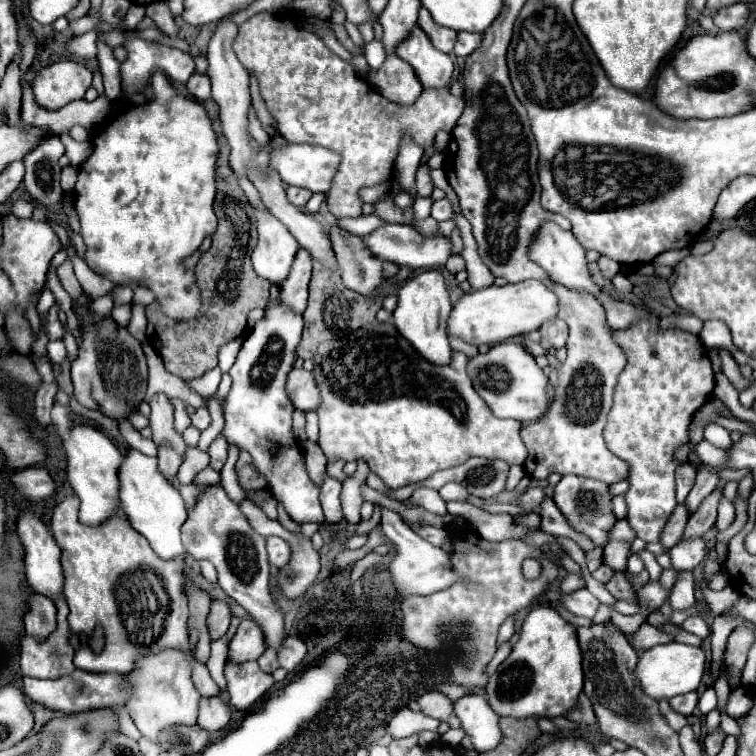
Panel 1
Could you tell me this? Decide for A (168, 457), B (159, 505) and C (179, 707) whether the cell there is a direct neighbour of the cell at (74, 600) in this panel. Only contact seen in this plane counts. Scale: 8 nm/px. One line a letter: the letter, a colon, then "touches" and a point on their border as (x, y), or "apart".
A: apart
B: touches (157, 553)
C: touches (157, 654)

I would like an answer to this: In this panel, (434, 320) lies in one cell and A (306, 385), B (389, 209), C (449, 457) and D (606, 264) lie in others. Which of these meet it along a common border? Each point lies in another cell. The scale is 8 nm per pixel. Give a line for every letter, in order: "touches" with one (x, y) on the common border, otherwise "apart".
A: apart
B: apart
C: touches (417, 351)
D: apart

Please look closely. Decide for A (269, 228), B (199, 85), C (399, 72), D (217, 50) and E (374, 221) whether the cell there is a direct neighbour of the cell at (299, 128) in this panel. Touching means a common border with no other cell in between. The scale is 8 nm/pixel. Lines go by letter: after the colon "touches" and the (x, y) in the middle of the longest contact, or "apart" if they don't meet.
A: apart
B: apart
C: touches (390, 99)
D: touches (235, 52)
E: touches (347, 218)

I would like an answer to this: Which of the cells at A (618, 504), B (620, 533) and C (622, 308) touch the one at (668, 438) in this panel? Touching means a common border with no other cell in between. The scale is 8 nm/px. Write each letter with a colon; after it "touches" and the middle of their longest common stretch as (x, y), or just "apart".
A: touches (625, 505)
B: touches (631, 527)
C: touches (631, 324)

